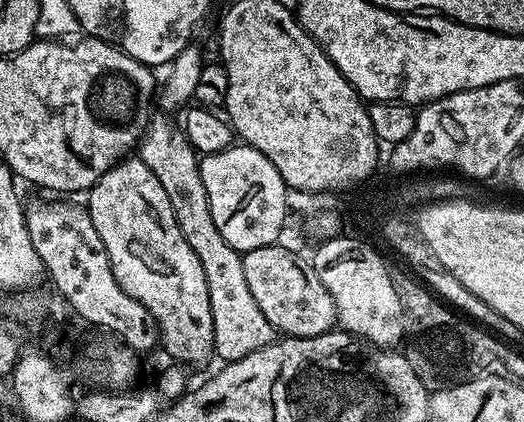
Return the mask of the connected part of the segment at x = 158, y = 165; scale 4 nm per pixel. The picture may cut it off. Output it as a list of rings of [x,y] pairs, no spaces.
[[[155,115],[146,125],[146,135],[136,152],[144,166],[160,178],[160,186],[164,186],[164,191],[168,193],[168,202],[172,202],[172,214],[176,214],[180,234],[184,234],[184,242],[188,242],[196,258],[200,258],[200,266],[204,266],[217,359],[222,362],[239,360],[252,354],[252,350],[271,344],[276,339],[276,333],[268,318],[260,314],[260,306],[256,306],[256,298],[252,298],[252,290],[248,290],[248,282],[244,282],[241,255],[232,250],[224,238],[220,238],[220,230],[216,230],[216,222],[212,222],[208,194],[204,190],[204,182],[200,182],[199,153],[186,141],[186,133],[181,127],[170,120],[173,119],[169,115]]]

